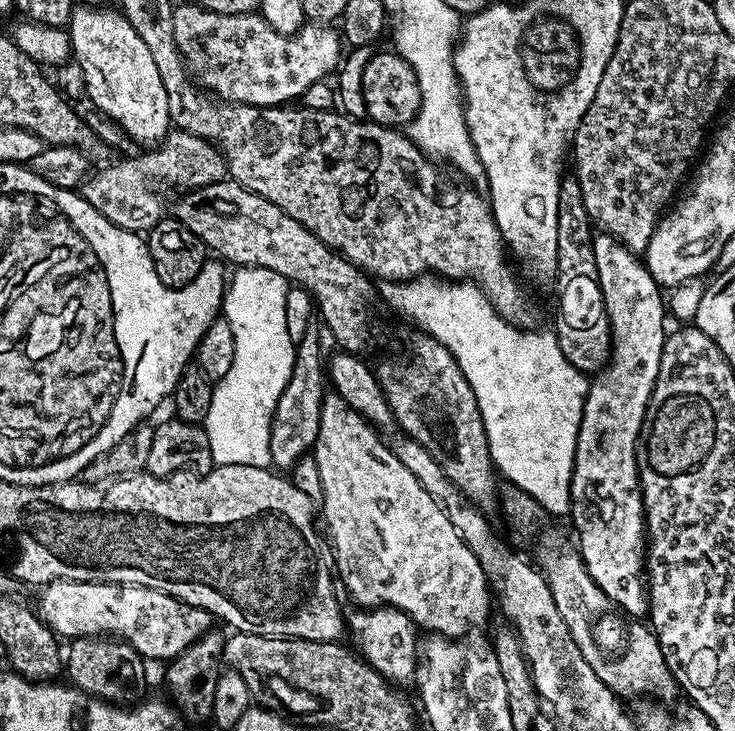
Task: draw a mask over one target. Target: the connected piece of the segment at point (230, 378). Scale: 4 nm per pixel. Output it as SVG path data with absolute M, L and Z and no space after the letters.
M240 266L233 272L236 273L233 276L231 273L226 284L222 316L230 322L230 330L234 330L234 366L230 366L226 378L215 381L210 414L206 414L202 427L210 438L213 465L237 464L266 468L272 464L270 436L276 403L290 381L291 368L295 362L296 345L286 328L286 300L290 282L282 274L265 268Z

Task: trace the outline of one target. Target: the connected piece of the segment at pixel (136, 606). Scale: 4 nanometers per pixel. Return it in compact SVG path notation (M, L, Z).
M54 580L43 585L38 615L57 637L119 638L134 646L145 661L174 659L213 627L214 618L165 592L137 584L103 584L89 580Z

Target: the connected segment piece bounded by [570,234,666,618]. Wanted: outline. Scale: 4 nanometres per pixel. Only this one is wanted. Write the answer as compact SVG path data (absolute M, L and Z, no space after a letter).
M607 234L592 237L594 266L598 274L598 286L606 306L608 324L612 328L612 350L608 363L591 377L588 393L584 399L582 422L578 426L576 453L572 467L572 506L570 521L576 527L580 539L578 551L584 560L594 582L612 600L621 606L632 618L649 615L648 593L646 591L646 529L644 526L644 497L640 495L639 470L636 465L636 443L642 430L647 404L659 374L659 363L666 337L664 316L666 317L666 296L661 285L650 274L647 263L637 253L629 250Z

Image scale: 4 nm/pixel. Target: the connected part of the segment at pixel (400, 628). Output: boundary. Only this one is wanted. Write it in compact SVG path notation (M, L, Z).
M387 606L355 611L349 611L346 616L355 651L390 683L397 686L411 685L415 681L418 667L418 629L412 619L402 610Z

